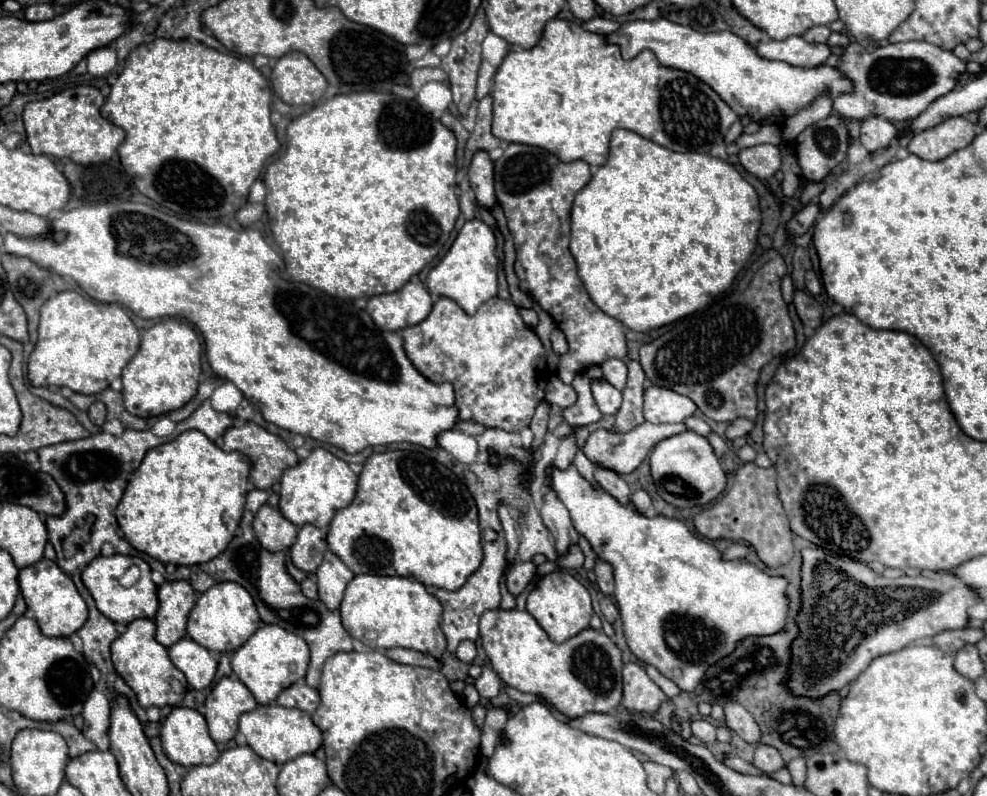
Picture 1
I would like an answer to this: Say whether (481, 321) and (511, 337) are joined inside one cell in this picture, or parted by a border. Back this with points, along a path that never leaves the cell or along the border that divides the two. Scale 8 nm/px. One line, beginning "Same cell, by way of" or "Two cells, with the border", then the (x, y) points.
Same cell, by way of (501, 319)

